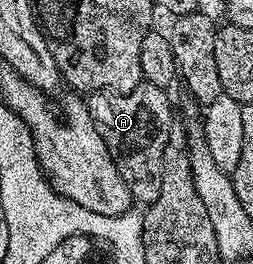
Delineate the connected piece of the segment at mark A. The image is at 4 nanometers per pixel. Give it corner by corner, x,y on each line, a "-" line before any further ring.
146,82
137,85
129,94
112,94
110,92
92,92
85,103
93,122
97,126
97,134
105,138
105,146
125,182
131,191
132,201
146,206
157,202
157,194
161,194
161,158
165,154
165,142
169,142
169,130
173,123
171,117
171,100
164,89

